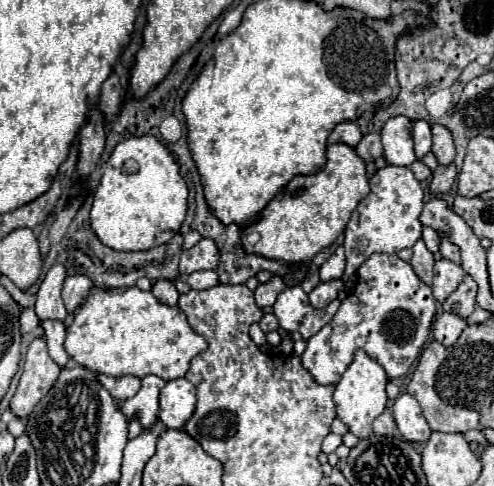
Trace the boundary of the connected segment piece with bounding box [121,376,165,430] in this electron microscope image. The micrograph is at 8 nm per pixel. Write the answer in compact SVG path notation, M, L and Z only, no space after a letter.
M145 376L141 380L141 390L121 404L121 412L127 420L139 420L143 430L151 430L157 422L159 412L159 392L165 386L165 380L159 376Z

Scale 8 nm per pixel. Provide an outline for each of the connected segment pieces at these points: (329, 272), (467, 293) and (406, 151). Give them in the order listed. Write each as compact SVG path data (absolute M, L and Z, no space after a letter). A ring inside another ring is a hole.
M337 246L333 256L321 266L319 274L321 274L323 282L329 282L329 280L341 278L343 272L345 272L345 250L343 250L343 246Z
M465 276L461 286L443 302L445 312L455 312L459 316L469 316L475 310L475 294L477 284L471 276Z
M395 116L385 122L385 126L381 128L381 142L387 164L411 166L415 162L411 130L413 122L407 120L405 116Z

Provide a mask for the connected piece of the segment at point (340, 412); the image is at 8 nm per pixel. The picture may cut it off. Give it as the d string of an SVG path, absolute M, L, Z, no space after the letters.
M359 350L355 354L353 364L343 372L343 376L341 376L341 380L339 380L339 384L337 384L335 392L333 392L333 402L335 402L337 418L357 438L367 438L371 434L373 420L387 408L385 384L387 384L385 370L375 360L371 360L363 350Z

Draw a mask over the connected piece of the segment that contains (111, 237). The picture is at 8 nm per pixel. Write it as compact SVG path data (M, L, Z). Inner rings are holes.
M131 136L117 144L107 160L93 198L91 228L113 250L149 250L177 234L187 216L187 196L177 156L155 136Z

